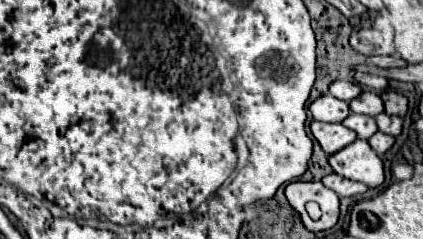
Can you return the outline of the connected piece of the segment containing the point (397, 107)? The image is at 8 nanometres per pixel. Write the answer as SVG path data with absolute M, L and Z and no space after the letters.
M385 90L381 94L381 100L385 104L385 112L395 114L395 116L405 116L407 114L407 98L393 92L393 90Z

